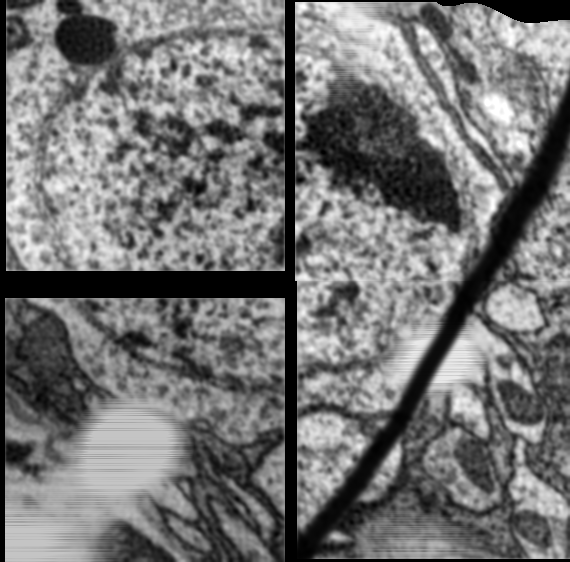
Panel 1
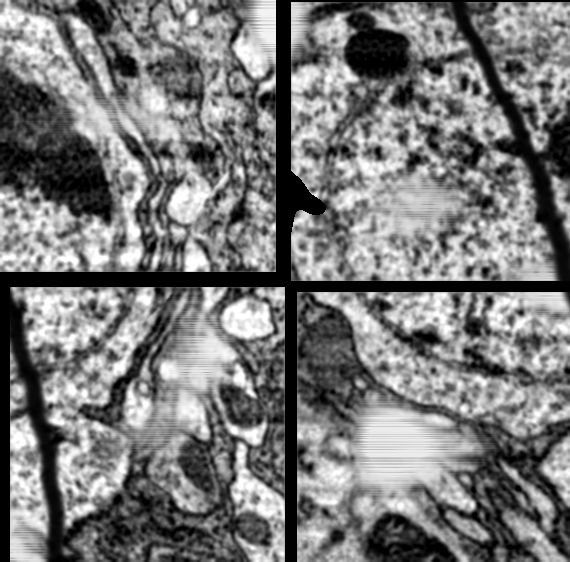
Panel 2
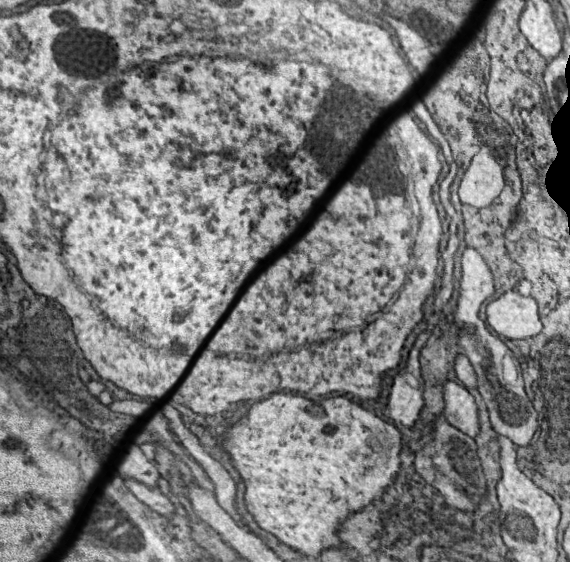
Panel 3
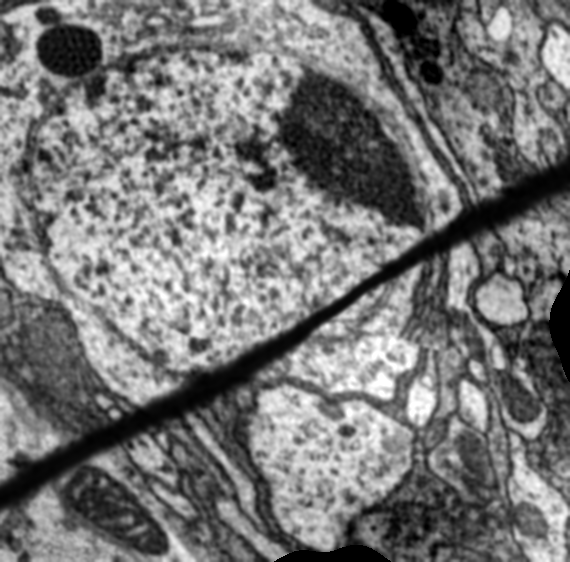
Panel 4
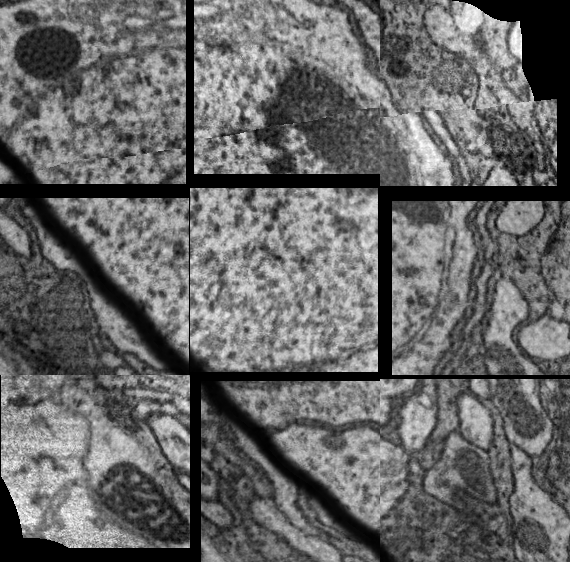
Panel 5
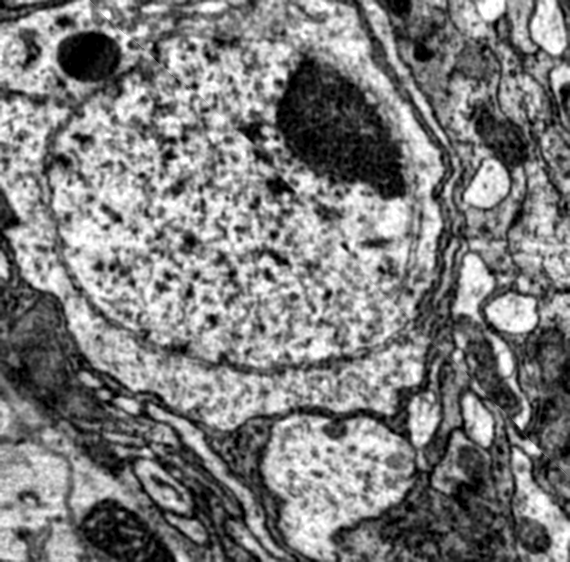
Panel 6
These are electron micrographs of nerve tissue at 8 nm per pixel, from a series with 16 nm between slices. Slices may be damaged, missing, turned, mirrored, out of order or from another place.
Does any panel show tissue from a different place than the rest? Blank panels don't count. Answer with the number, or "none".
none

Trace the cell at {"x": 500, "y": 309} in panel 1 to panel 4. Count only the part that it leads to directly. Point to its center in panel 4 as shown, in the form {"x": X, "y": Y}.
{"x": 501, "y": 301}

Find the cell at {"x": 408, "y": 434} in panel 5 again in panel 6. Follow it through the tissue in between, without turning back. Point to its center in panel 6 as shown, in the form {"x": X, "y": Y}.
{"x": 423, "y": 419}

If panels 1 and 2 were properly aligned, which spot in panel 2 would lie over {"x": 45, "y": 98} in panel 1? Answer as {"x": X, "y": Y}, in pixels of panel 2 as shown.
{"x": 332, "y": 114}

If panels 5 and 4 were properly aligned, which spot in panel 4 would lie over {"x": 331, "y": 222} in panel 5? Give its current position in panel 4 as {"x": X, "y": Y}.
{"x": 321, "y": 230}

